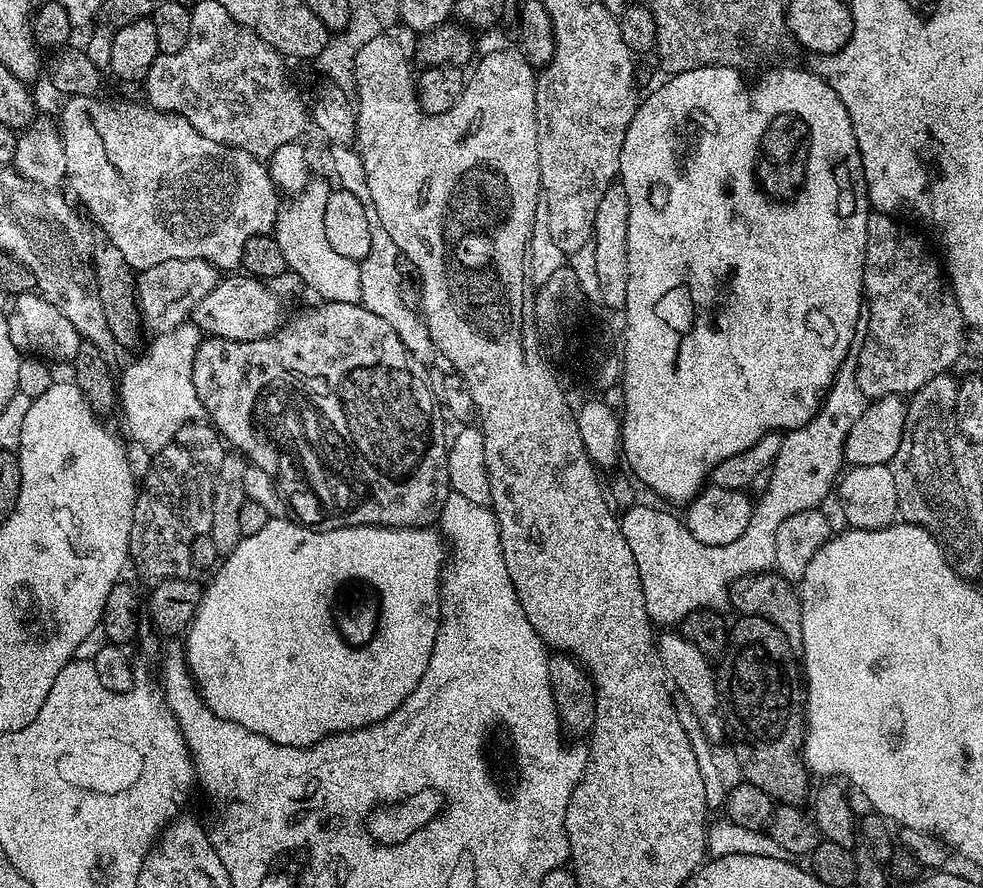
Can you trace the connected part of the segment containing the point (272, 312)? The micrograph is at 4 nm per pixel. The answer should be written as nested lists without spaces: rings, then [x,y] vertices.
[[[247,274],[225,275],[220,283],[214,286],[214,290],[210,290],[210,294],[206,294],[206,298],[202,298],[202,302],[198,302],[198,306],[194,306],[190,317],[191,323],[197,324],[201,333],[208,336],[230,338],[234,342],[250,342],[273,335],[280,331],[280,325],[285,323],[286,315],[284,316],[283,302],[268,288],[271,287],[265,281],[258,280],[254,276]]]

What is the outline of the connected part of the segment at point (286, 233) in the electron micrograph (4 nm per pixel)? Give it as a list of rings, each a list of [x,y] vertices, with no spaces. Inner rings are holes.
[[[323,178],[315,179],[309,179],[295,197],[297,200],[293,204],[285,203],[276,216],[274,235],[278,242],[278,250],[282,250],[282,258],[286,258],[288,272],[291,275],[296,275],[306,287],[313,288],[320,295],[319,299],[321,301],[329,300],[330,302],[359,304],[362,298],[362,274],[360,273],[360,265],[350,258],[345,258],[344,255],[339,255],[330,246],[329,239],[326,238],[325,223],[323,221],[326,200],[330,189]]]

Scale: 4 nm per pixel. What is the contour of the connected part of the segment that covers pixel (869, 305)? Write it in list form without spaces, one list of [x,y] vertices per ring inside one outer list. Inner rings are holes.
[[[869,211],[866,222],[866,258],[864,259],[864,304],[866,327],[858,344],[858,390],[869,401],[884,395],[907,397],[917,392],[930,378],[945,375],[961,360],[956,357],[960,349],[962,310],[958,306],[952,286],[946,279],[941,261],[928,253],[928,248],[912,232],[895,224],[887,212]]]

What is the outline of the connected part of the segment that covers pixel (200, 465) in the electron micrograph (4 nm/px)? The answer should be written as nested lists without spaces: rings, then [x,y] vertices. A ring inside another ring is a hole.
[[[193,422],[184,424],[167,446],[151,457],[152,465],[142,476],[132,523],[134,564],[136,560],[137,570],[151,582],[193,575],[191,547],[199,535],[210,530],[214,518],[212,494],[224,464],[224,448],[225,441],[211,423]]]

